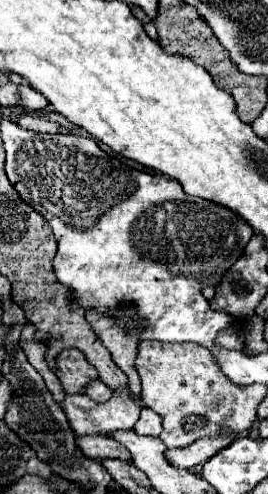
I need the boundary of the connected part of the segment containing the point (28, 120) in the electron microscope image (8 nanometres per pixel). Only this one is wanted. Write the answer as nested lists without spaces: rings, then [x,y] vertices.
[[[22,116],[16,120],[16,124],[32,132],[60,132],[58,126],[52,126],[52,122],[42,122],[42,118],[34,118],[34,116]]]

